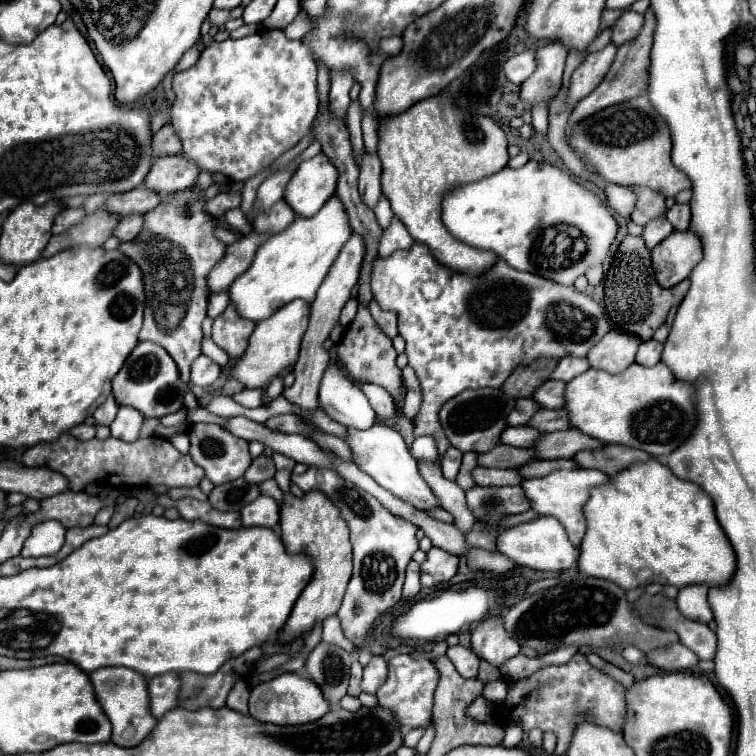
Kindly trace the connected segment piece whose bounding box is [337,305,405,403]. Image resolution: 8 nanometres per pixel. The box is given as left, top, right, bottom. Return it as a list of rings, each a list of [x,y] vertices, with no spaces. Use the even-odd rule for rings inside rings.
[[[359,305],[359,311],[357,311],[357,317],[355,321],[347,327],[347,331],[343,333],[341,341],[337,343],[337,357],[339,357],[339,363],[343,365],[343,369],[347,371],[347,375],[357,383],[357,385],[363,385],[363,381],[371,381],[371,383],[377,383],[377,385],[383,385],[397,403],[403,401],[405,393],[401,391],[401,385],[403,385],[403,379],[401,379],[401,369],[395,365],[395,349],[391,345],[391,339],[375,325],[371,313],[367,307]]]

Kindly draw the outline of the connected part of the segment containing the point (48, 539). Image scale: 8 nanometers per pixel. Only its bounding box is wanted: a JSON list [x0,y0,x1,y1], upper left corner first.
[21,521,65,557]

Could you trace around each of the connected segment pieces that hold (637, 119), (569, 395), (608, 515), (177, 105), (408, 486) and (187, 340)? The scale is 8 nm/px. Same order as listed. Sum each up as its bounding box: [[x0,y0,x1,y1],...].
[[569,95,691,197],[565,365,695,457],[579,461,735,591],[171,29,319,181],[345,421,439,509],[119,189,225,383]]

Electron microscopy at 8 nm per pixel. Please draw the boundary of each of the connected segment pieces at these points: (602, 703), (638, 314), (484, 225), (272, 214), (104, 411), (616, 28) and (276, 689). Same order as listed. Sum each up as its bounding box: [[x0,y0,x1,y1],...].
[[501,653,625,755],[603,235,689,341],[441,161,617,285],[253,199,295,233],[93,395,119,425],[611,9,643,45],[249,673,331,725]]

